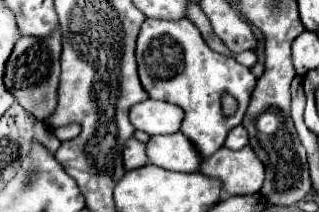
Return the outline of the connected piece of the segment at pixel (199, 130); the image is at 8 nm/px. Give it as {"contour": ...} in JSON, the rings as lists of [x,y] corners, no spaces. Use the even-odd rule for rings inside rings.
{"contour":[[[188,17],[176,21],[146,19],[138,35],[136,59],[140,81],[148,95],[184,109],[186,115],[180,131],[196,145],[204,159],[224,145],[224,139],[232,127],[242,123],[250,95],[256,87],[256,77],[248,67],[236,63],[234,57],[212,51]],[[224,91],[234,95],[238,101],[238,111],[232,117],[224,117],[220,109],[220,97]]]}

